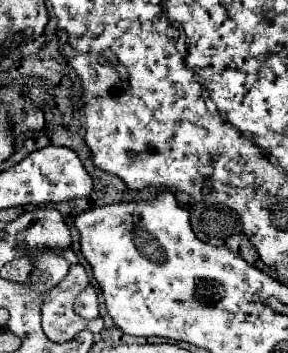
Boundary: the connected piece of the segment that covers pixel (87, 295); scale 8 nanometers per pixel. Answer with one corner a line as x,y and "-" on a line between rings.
89,285
83,293
79,293
79,297
75,299
75,311
87,321
99,317
99,299
93,285

